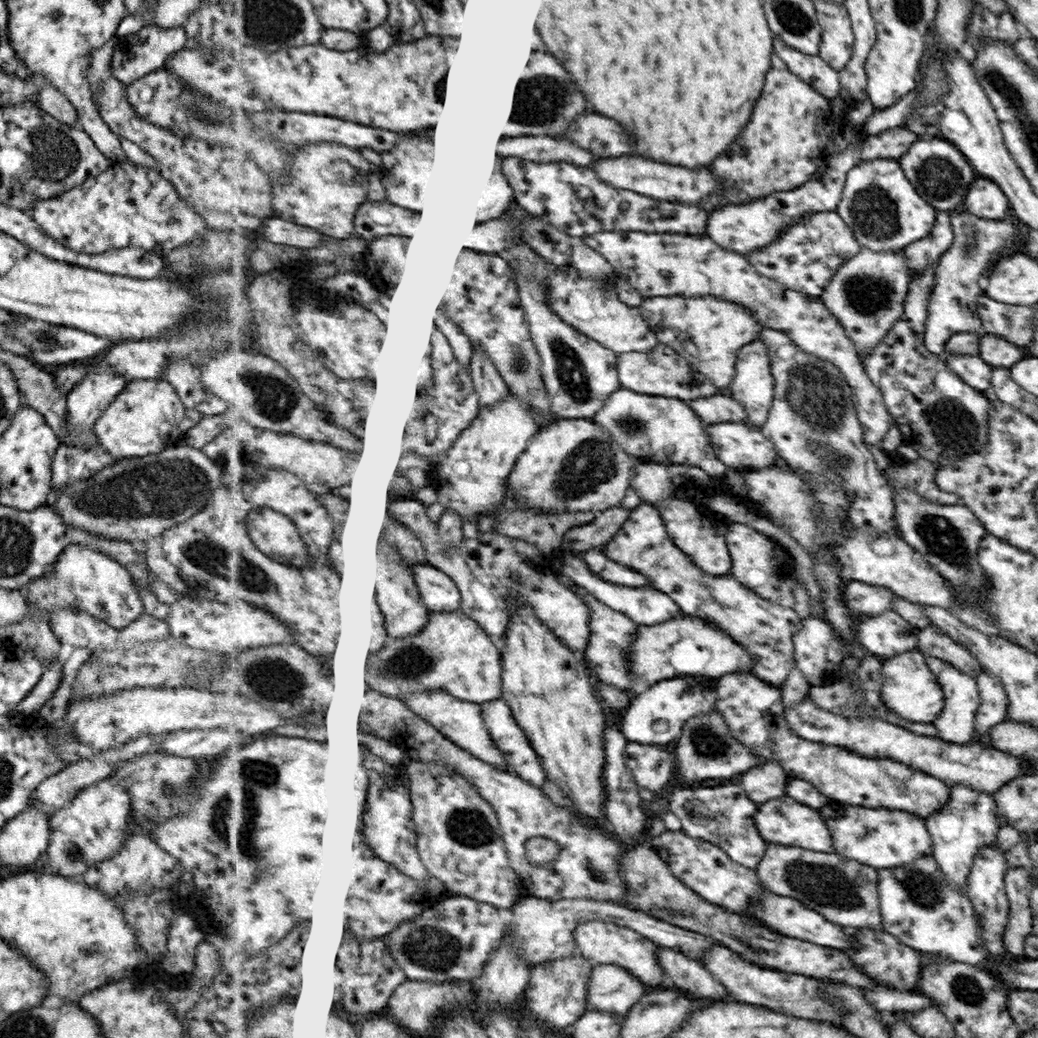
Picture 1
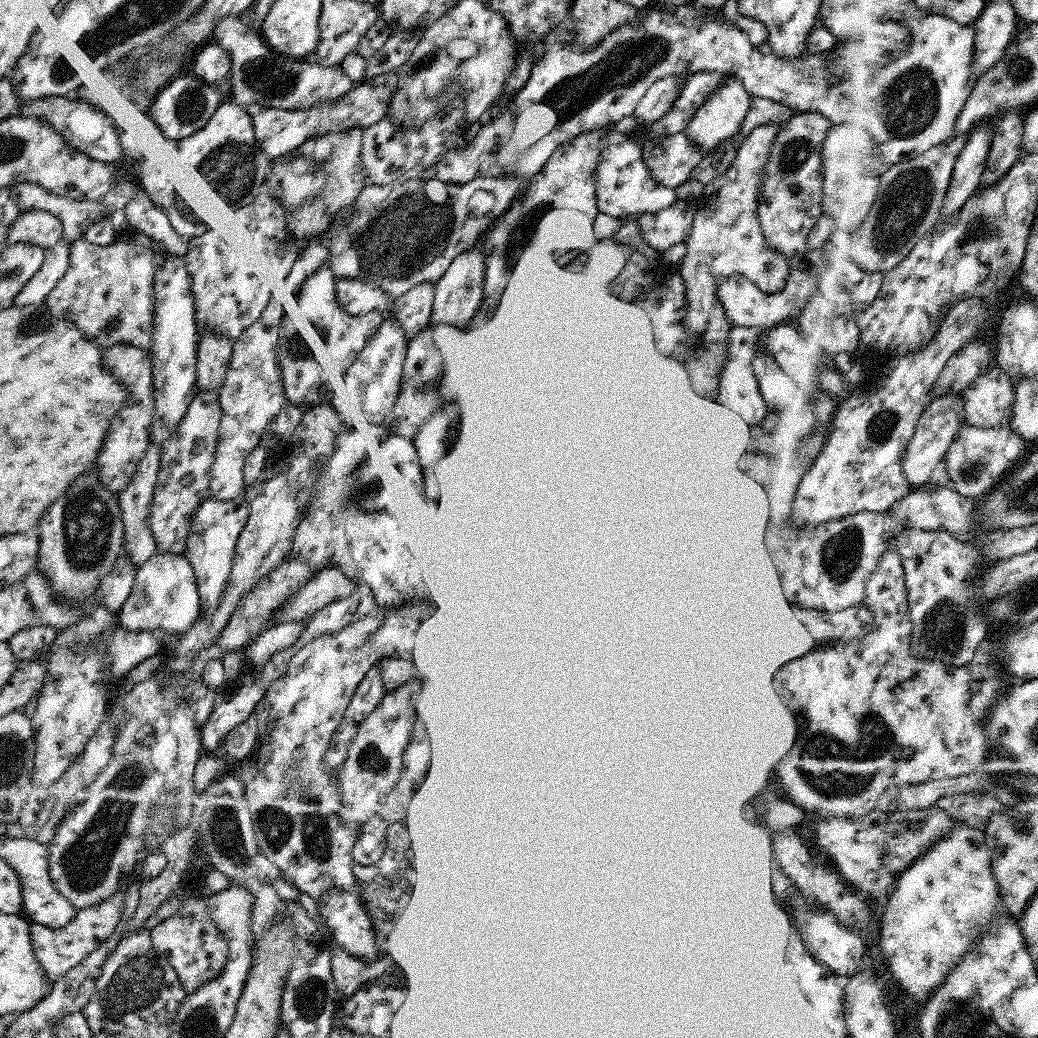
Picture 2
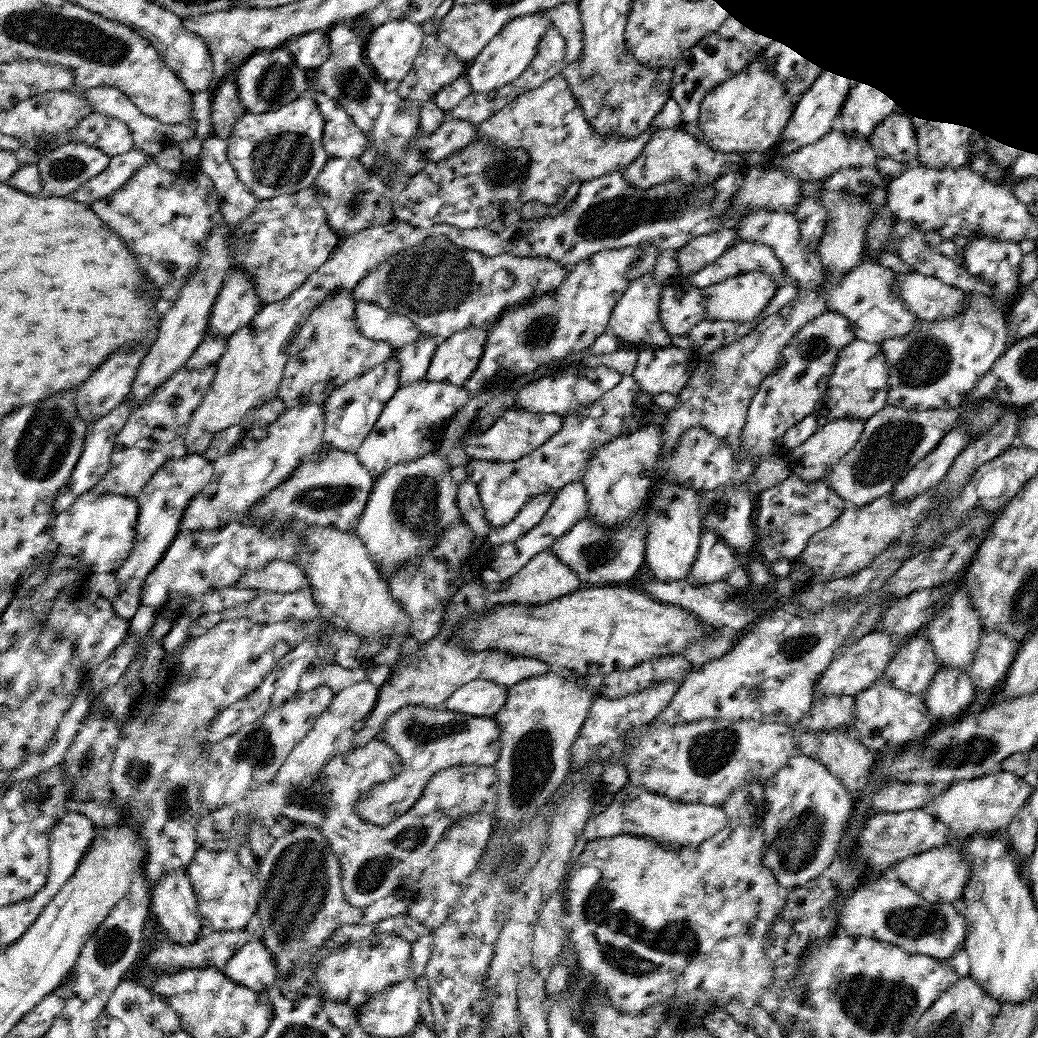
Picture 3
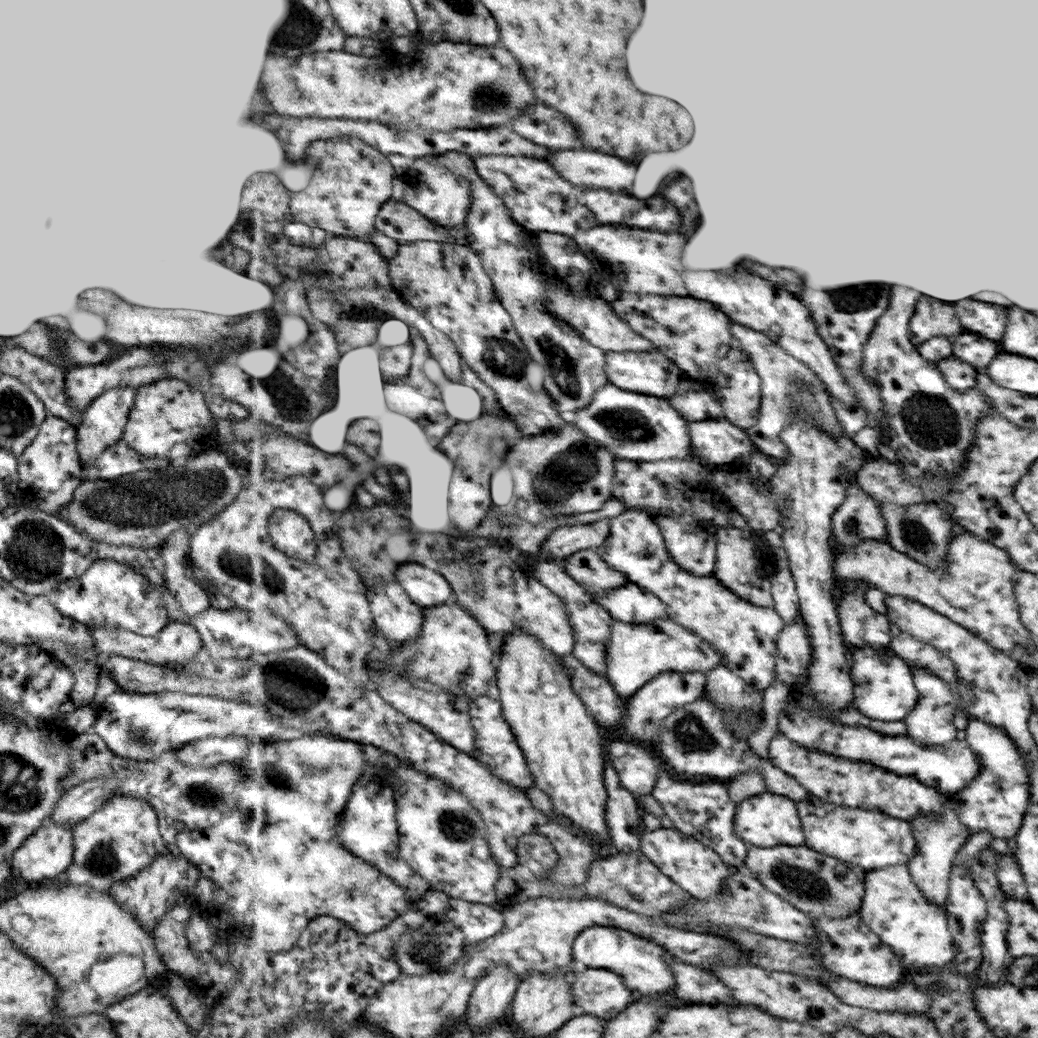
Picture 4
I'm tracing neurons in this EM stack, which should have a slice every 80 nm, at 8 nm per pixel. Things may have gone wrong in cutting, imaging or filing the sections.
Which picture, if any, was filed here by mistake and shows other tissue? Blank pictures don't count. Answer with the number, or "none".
none

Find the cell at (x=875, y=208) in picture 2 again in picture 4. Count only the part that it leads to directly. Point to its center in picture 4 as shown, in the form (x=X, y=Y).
(x=822, y=886)

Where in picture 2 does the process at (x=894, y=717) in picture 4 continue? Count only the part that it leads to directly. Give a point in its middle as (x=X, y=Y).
(x=721, y=116)

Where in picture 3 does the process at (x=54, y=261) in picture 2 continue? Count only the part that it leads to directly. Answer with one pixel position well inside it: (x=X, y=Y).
(x=121, y=168)

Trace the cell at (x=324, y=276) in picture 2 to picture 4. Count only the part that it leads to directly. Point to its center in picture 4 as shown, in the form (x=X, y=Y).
(x=697, y=335)

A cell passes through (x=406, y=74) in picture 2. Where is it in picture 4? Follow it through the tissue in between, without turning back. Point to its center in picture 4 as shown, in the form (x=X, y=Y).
(x=982, y=492)

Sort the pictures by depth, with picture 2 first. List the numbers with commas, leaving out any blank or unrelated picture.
2, 3, 1, 4

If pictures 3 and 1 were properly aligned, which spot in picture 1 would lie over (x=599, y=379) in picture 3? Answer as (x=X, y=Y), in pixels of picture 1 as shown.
(x=787, y=590)

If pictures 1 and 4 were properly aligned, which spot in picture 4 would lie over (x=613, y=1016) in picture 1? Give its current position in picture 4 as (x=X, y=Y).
(x=609, y=1015)

